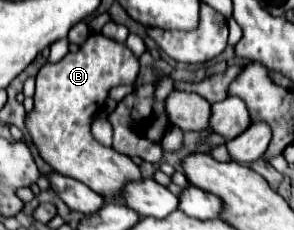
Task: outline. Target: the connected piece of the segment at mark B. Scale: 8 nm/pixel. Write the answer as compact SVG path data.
M94 33L76 53L64 55L58 63L46 63L38 71L34 109L26 115L26 127L42 159L58 173L88 185L108 201L120 201L126 185L142 181L142 173L128 155L94 141L90 135L90 123L92 115L102 109L110 89L118 85L134 85L138 73L140 59L124 43Z

